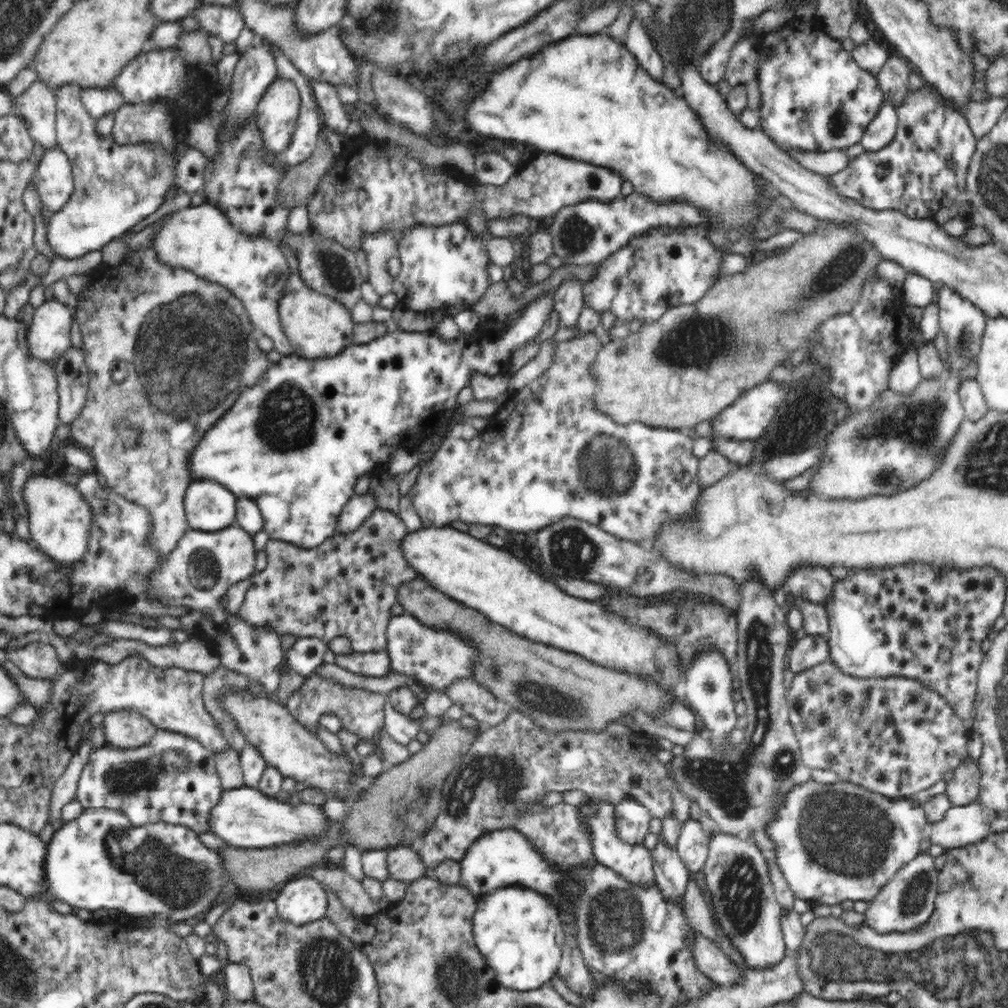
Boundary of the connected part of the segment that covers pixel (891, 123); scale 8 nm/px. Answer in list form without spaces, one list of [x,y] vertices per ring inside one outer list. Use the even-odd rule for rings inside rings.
[[[885,102],[867,127],[860,144],[870,152],[884,148],[896,137],[898,124],[897,108]]]

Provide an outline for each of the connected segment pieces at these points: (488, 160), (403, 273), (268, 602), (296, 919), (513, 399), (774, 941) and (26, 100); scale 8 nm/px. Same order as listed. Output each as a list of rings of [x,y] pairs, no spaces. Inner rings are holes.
[[[481,153],[475,158],[475,177],[492,186],[502,186],[516,174],[518,167],[510,164],[503,155]]]
[[[464,223],[454,225],[430,226],[414,225],[412,230],[406,230],[402,242],[398,242],[397,256],[401,262],[400,272],[393,278],[393,292],[397,300],[406,308],[416,312],[434,312],[439,308],[447,309],[466,305],[466,309],[473,308],[480,297],[490,286],[488,279],[489,256],[486,241],[477,236]]]
[[[377,508],[362,526],[358,526],[358,530],[352,530],[348,534],[336,532],[314,548],[304,549],[271,538],[265,544],[268,568],[251,579],[251,586],[236,618],[246,622],[249,627],[274,626],[281,635],[290,632],[296,638],[318,638],[326,644],[339,636],[348,637],[353,652],[378,654],[387,646],[387,627],[393,618],[391,611],[397,604],[399,587],[417,578],[416,570],[402,553],[404,536],[406,525],[400,517],[388,509]]]
[[[314,878],[288,880],[275,899],[278,916],[296,925],[326,917],[328,895]]]
[[[586,332],[571,340],[558,342],[553,361],[545,370],[545,373],[539,374],[540,376],[534,382],[530,382],[528,386],[512,392],[506,400],[508,406],[504,406],[501,409],[508,410],[508,426],[506,429],[508,434],[512,434],[512,436],[508,436],[510,440],[502,440],[502,444],[498,443],[498,446],[500,448],[506,446],[506,450],[510,450],[508,446],[514,446],[516,456],[512,452],[508,452],[508,462],[506,462],[506,468],[508,468],[506,472],[508,474],[504,478],[502,478],[502,475],[498,476],[498,472],[490,472],[490,474],[484,472],[484,466],[488,466],[486,464],[486,460],[488,460],[486,458],[486,442],[484,440],[482,440],[484,448],[478,448],[478,442],[480,442],[478,437],[474,437],[471,440],[449,436],[444,438],[443,443],[438,447],[434,456],[423,464],[421,472],[417,476],[417,482],[408,494],[424,526],[446,526],[449,522],[461,520],[470,524],[502,526],[502,528],[507,531],[512,530],[512,532],[538,532],[538,530],[542,530],[542,528],[546,528],[546,526],[550,526],[550,524],[554,524],[554,522],[558,522],[562,518],[576,518],[585,520],[594,526],[599,526],[608,534],[617,536],[622,540],[640,543],[644,542],[644,540],[654,540],[658,535],[659,527],[663,523],[674,522],[675,519],[686,518],[687,515],[691,515],[691,512],[694,511],[695,499],[698,498],[699,491],[703,488],[703,485],[698,482],[699,458],[692,453],[694,439],[688,437],[687,432],[683,430],[657,429],[642,422],[619,425],[617,422],[610,422],[610,418],[606,418],[606,413],[598,414],[598,409],[594,410],[594,405],[590,406],[590,394],[594,394],[595,378],[590,378],[590,374],[586,374],[586,370],[590,370],[590,362],[594,362],[598,350],[602,348],[599,334],[600,332]]]
[[[715,831],[709,838],[708,857],[703,867],[710,890],[714,916],[749,968],[774,966],[784,958],[785,947],[780,926],[783,908],[775,897],[769,877],[769,859],[748,837]]]
[[[41,81],[33,82],[23,94],[14,98],[11,114],[18,116],[27,127],[30,137],[44,149],[58,145],[56,133],[57,100],[54,89]]]

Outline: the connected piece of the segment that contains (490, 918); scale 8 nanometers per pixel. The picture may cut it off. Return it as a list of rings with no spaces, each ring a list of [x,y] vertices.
[[[510,885],[481,895],[473,916],[477,949],[506,988],[526,992],[550,984],[566,943],[560,911],[538,891]]]

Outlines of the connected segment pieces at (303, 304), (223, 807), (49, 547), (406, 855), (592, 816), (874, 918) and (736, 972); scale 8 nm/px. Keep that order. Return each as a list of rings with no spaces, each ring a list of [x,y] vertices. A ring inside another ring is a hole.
[[[298,270],[290,272],[290,278],[286,278],[286,284],[282,288],[282,298],[278,300],[278,322],[282,325],[282,332],[288,337],[293,353],[307,359],[330,358],[340,354],[352,343],[352,330],[355,325],[350,311],[342,303],[310,288],[301,278]]]
[[[235,787],[223,790],[222,796],[210,810],[208,830],[228,845],[240,849],[276,847],[290,842],[302,842],[302,838],[318,838],[326,830],[323,805],[300,803],[295,806],[269,797],[254,787]]]
[[[32,476],[26,480],[22,495],[28,509],[31,538],[40,544],[38,548],[58,562],[78,562],[86,552],[91,512],[90,505],[86,504],[76,487],[60,480],[60,477]]]
[[[394,846],[386,851],[390,879],[400,880],[408,885],[428,873],[420,854],[412,850],[411,846]]]
[[[589,798],[588,802],[578,806],[579,820],[583,822],[586,832],[590,833],[590,846],[598,863],[610,867],[622,878],[631,884],[647,886],[655,883],[653,869],[653,857],[649,849],[644,845],[632,845],[624,842],[617,834],[616,818],[614,818],[615,805],[612,802],[604,802],[601,798]]]
[[[920,853],[917,858],[898,870],[881,891],[869,901],[868,908],[863,913],[864,924],[878,934],[908,932],[922,926],[935,908],[939,871],[934,865],[934,858],[929,853]]]
[[[698,933],[697,941],[693,942],[693,958],[696,958],[697,967],[719,985],[735,985],[741,981],[744,971],[740,971],[718,944],[702,933]]]

